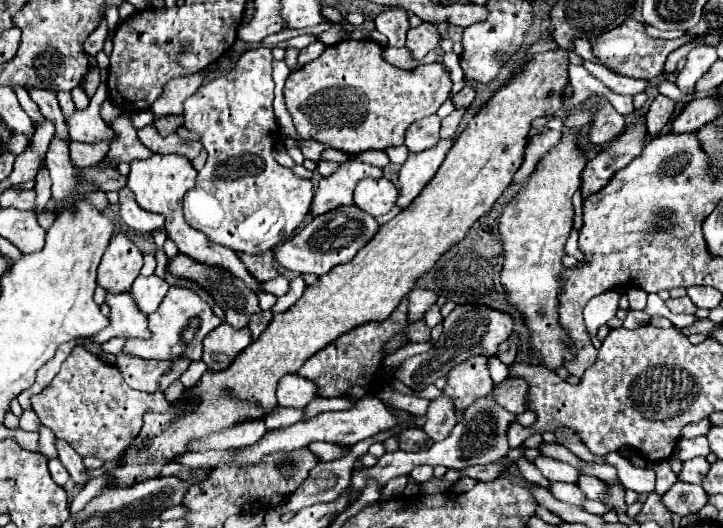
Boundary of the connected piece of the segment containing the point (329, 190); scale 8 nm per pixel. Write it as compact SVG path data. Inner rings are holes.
M345 161L331 177L323 177L319 181L317 193L313 197L309 213L313 217L323 215L331 209L351 205L353 203L353 189L357 181L365 177L381 177L383 171L375 165L363 161Z

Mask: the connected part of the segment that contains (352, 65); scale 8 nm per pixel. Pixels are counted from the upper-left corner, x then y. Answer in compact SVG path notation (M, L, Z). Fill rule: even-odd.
M347 39L327 47L315 61L307 63L305 67L291 71L283 87L283 97L285 97L287 111L291 113L293 123L301 137L315 139L347 155L351 153L357 155L367 149L387 149L387 147L403 145L407 127L423 117L433 115L447 101L453 83L449 79L447 69L439 61L421 65L413 71L403 71L389 65L381 57L381 51L383 47L371 39L363 39L363 41Z

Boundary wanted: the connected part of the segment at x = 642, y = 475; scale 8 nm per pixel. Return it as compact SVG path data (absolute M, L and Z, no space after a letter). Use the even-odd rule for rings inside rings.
M621 453L605 455L605 459L619 471L619 479L627 489L633 489L637 493L651 493L655 489L655 473L651 469L633 467Z

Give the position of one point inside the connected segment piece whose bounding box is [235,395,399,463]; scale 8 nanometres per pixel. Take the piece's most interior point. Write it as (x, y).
(368, 416)

